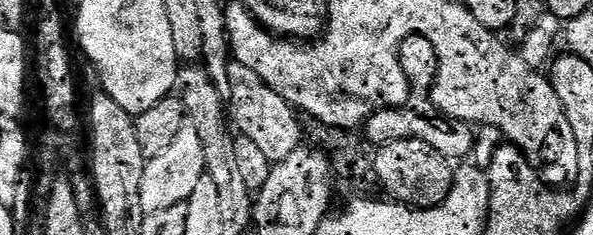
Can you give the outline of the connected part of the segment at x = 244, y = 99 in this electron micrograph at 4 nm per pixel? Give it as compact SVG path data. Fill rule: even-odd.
M236 61L230 62L229 75L233 80L229 83L229 111L228 118L232 126L240 134L246 135L263 152L263 157L269 159L270 164L286 159L299 146L299 119L294 108L279 93L275 93L266 83L258 83L250 77L249 70Z

